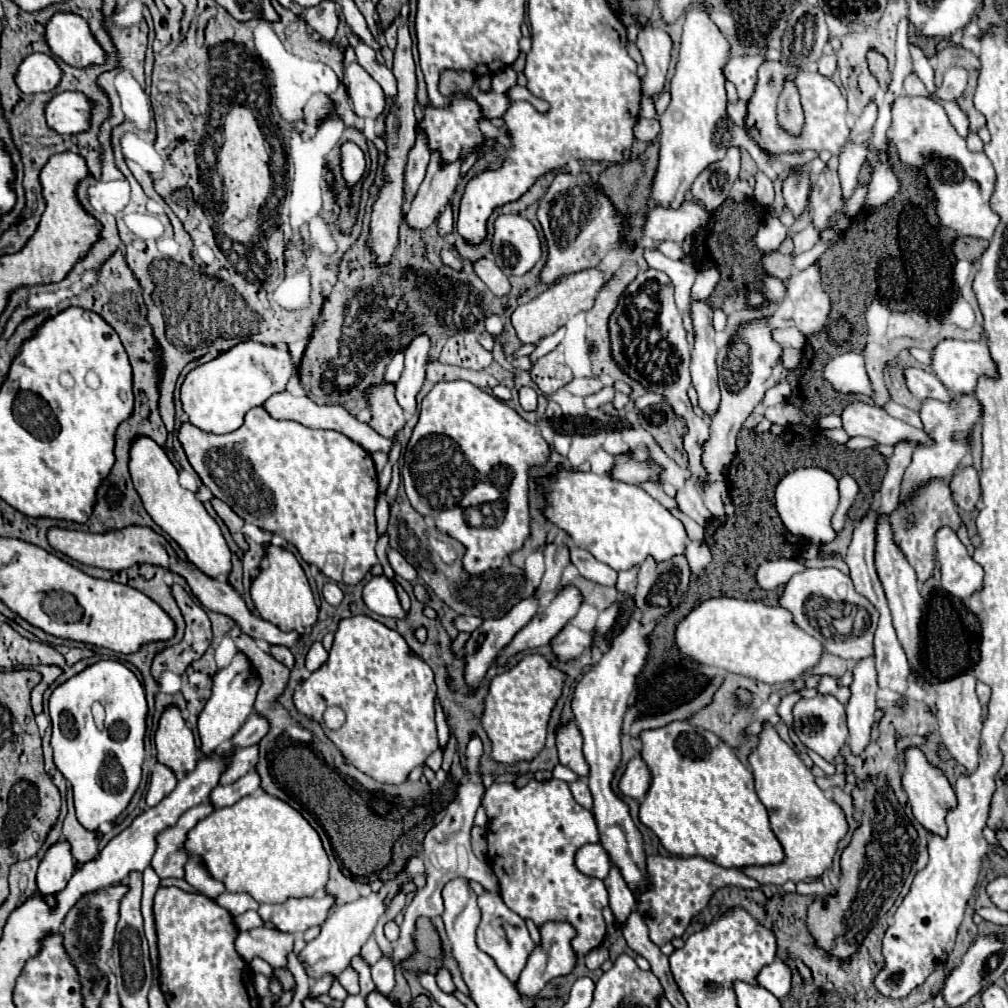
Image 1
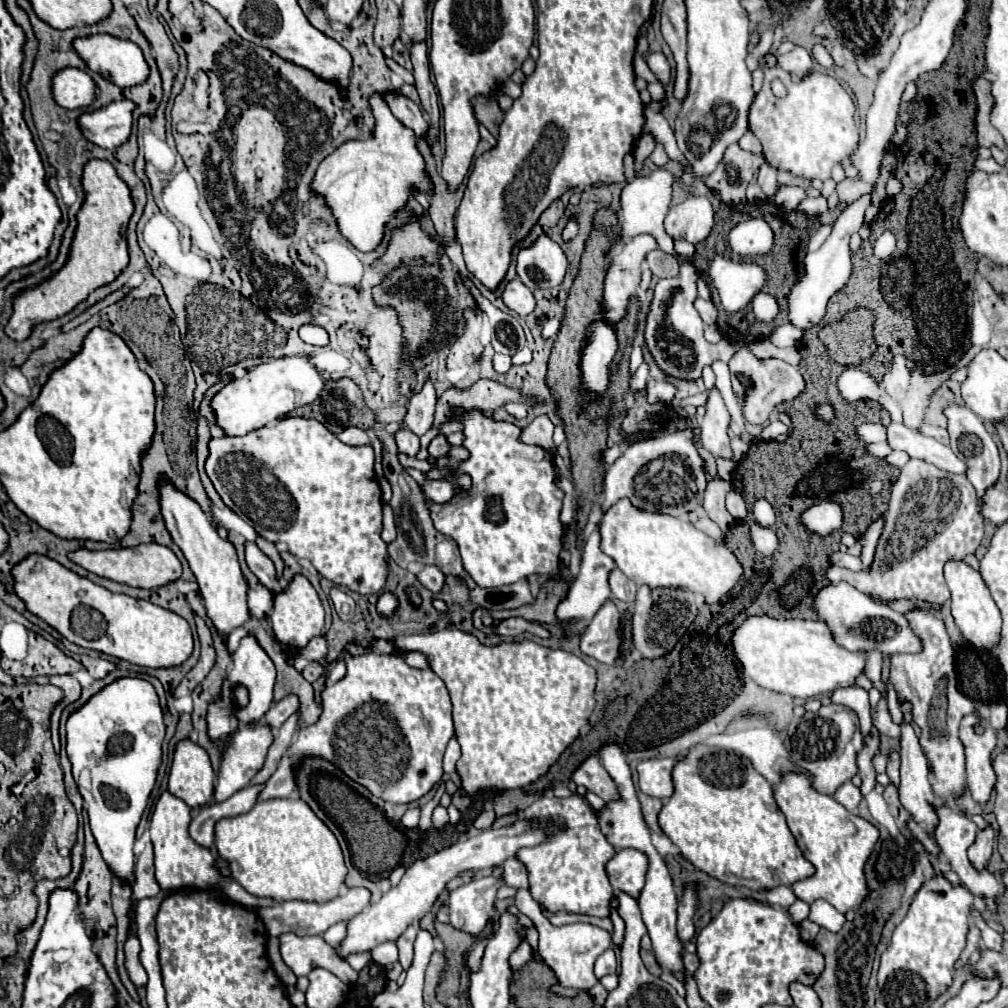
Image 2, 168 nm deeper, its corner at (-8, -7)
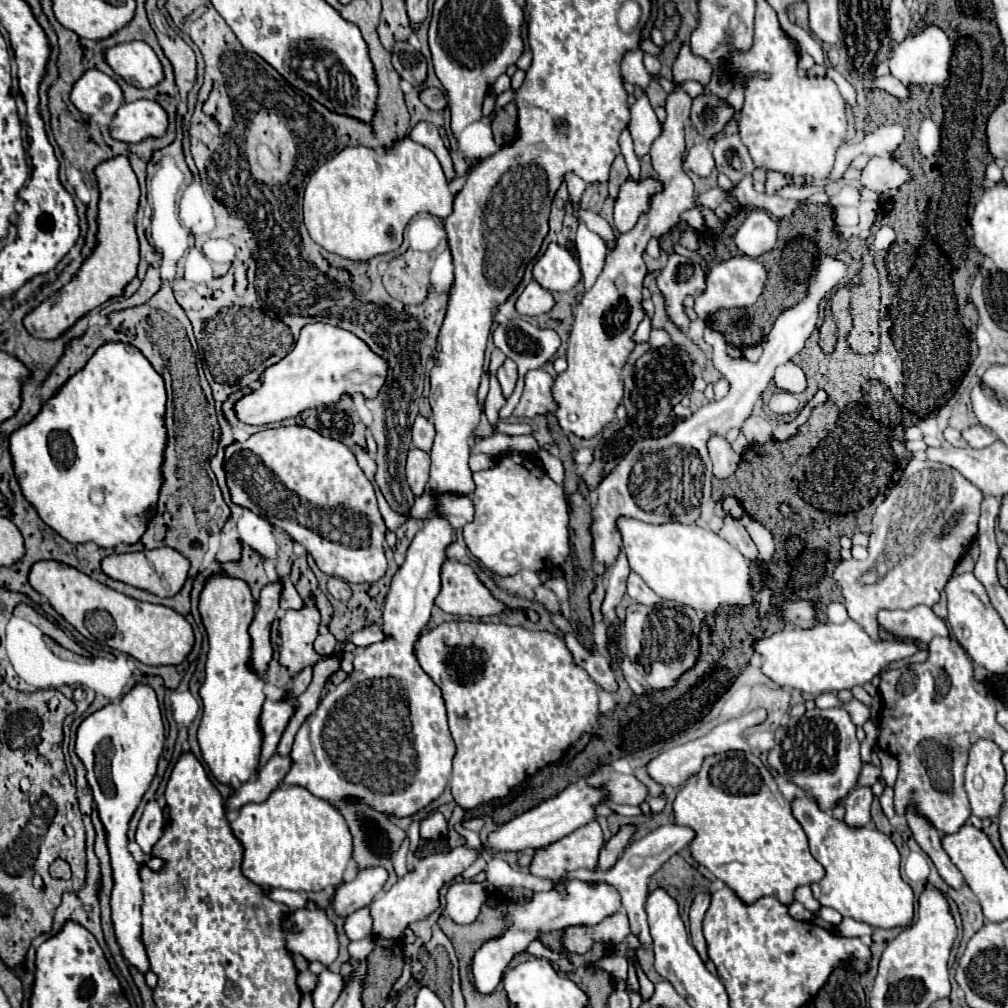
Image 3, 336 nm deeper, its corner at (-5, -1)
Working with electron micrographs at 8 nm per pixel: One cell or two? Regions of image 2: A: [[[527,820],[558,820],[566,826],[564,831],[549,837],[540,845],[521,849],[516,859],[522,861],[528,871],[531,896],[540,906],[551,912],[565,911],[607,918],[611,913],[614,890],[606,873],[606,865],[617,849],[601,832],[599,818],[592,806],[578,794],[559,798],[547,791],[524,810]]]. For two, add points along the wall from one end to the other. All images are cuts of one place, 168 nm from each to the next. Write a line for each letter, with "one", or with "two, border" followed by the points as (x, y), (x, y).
A: one

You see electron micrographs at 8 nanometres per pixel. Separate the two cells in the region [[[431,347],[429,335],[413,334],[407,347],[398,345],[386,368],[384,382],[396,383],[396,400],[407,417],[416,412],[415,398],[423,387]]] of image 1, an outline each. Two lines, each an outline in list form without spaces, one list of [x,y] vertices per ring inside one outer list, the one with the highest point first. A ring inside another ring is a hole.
[[[413,334],[404,351],[404,370],[396,383],[396,400],[407,417],[416,412],[416,396],[423,387],[428,353],[432,347],[430,336]]]
[[[398,345],[395,354],[390,357],[390,364],[387,366],[384,375],[384,382],[397,383],[399,381],[399,377],[404,370],[404,351],[405,347]]]

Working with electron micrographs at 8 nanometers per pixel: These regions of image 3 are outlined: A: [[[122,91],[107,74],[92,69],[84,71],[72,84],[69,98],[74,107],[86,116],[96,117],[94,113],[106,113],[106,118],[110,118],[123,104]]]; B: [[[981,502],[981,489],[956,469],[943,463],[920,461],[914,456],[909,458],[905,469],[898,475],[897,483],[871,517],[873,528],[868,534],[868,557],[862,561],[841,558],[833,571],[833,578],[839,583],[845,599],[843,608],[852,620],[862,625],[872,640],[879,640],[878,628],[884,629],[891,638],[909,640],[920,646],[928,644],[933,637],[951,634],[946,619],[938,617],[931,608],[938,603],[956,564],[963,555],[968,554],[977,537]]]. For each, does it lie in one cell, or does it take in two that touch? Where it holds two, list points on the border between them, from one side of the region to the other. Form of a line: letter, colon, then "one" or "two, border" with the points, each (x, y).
A: one
B: two, border (931, 607), (926, 604), (916, 604), (906, 609), (880, 609), (875, 617), (878, 627)

